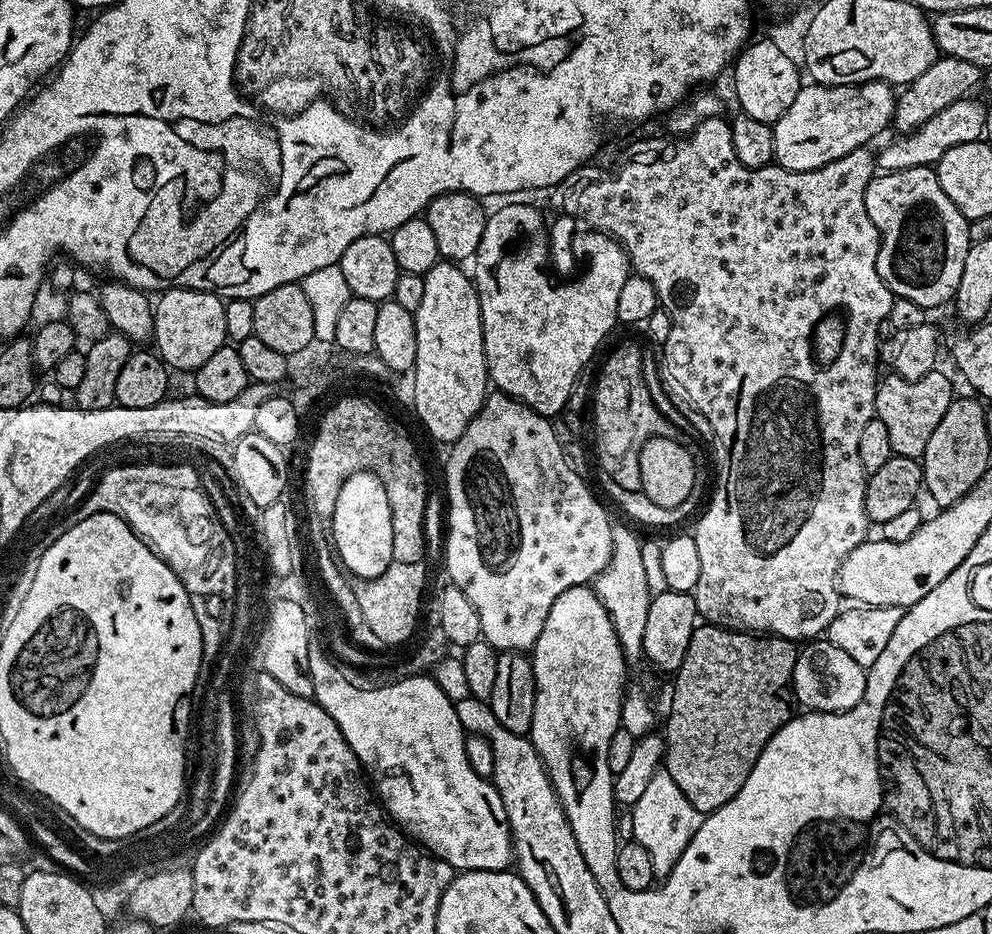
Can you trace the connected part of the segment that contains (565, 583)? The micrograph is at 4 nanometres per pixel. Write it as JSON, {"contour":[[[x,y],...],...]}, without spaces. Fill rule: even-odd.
{"contour":[[[492,390],[484,399],[476,417],[468,423],[464,433],[451,445],[449,451],[452,453],[448,456],[448,541],[444,544],[444,568],[452,579],[449,580],[451,587],[462,590],[462,594],[470,598],[470,606],[478,610],[481,637],[490,647],[500,652],[527,653],[531,650],[538,642],[538,634],[542,634],[542,626],[546,623],[546,614],[550,614],[550,606],[554,606],[554,598],[558,598],[562,590],[595,581],[611,561],[613,521],[608,521],[607,510],[588,489],[589,481],[579,477],[571,468],[570,462],[563,457],[551,424],[549,417],[538,415],[521,400],[515,400],[499,390]]]}

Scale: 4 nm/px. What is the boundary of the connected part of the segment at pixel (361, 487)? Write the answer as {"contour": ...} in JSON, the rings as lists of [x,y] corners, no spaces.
{"contour":[[[355,472],[346,478],[346,482],[342,482],[338,502],[334,502],[330,540],[339,563],[357,581],[378,578],[392,563],[396,551],[390,502],[382,482],[373,472]]]}

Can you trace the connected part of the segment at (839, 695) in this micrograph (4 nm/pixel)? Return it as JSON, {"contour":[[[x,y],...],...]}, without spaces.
{"contour":[[[817,638],[805,643],[797,651],[796,665],[792,675],[792,690],[797,705],[801,709],[814,712],[845,712],[858,702],[862,702],[862,694],[866,694],[867,671],[846,654],[846,650],[838,650],[826,638]]]}

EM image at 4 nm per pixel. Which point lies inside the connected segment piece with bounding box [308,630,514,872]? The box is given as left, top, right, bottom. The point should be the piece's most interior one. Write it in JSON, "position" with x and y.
{"position":[407,736]}

